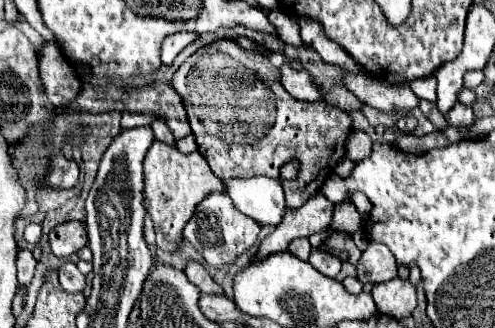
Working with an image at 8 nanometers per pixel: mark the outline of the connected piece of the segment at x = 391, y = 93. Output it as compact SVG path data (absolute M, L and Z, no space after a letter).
M344 73L346 89L352 91L364 105L376 107L380 111L412 111L418 107L418 97L412 93L408 83L396 85L396 83L372 83L360 75L348 75Z

